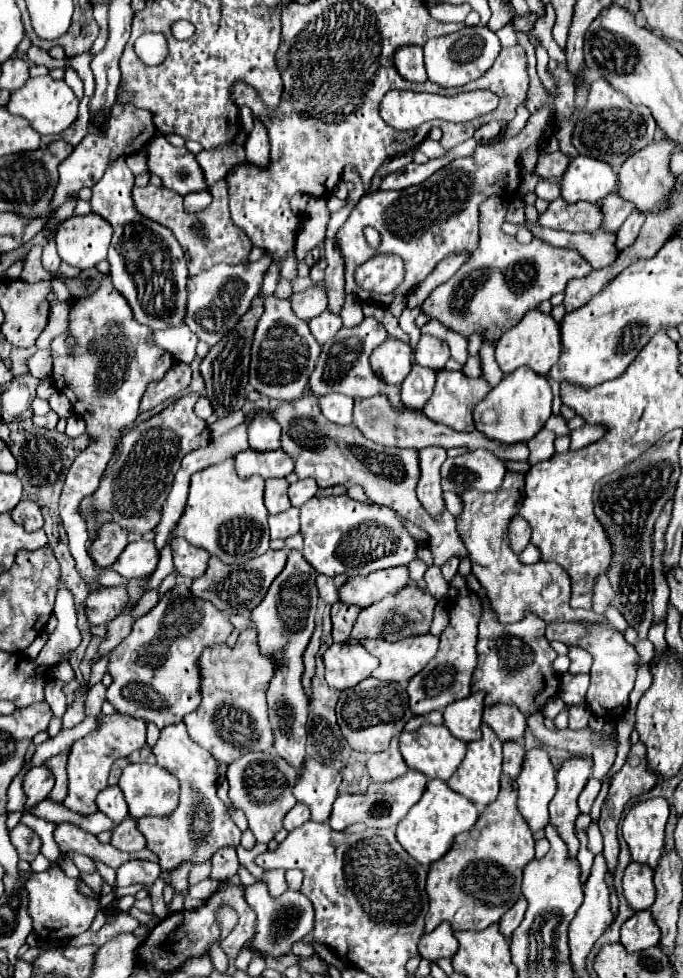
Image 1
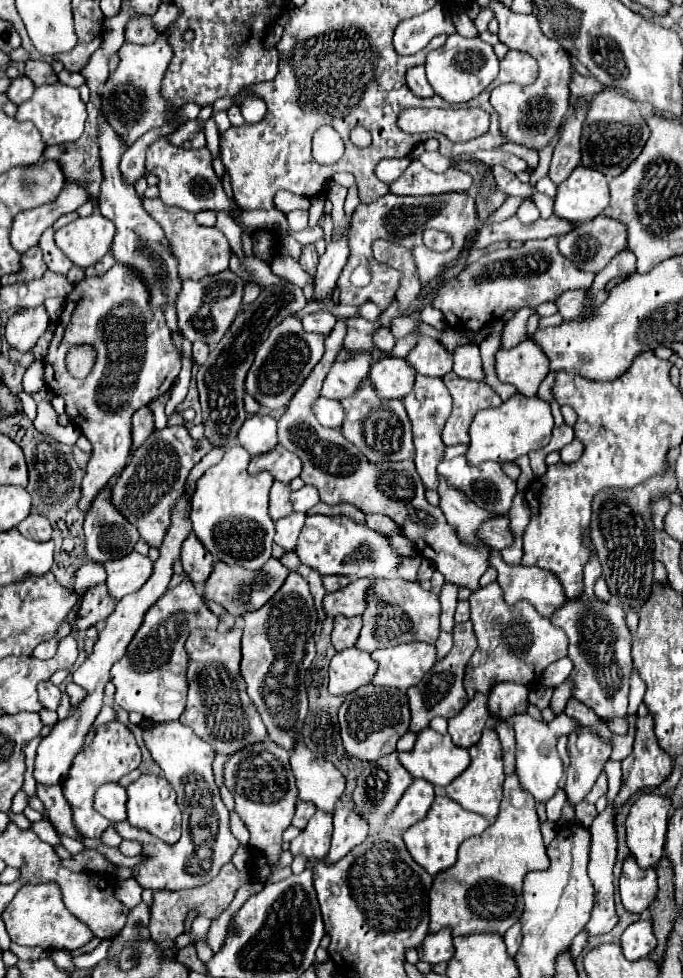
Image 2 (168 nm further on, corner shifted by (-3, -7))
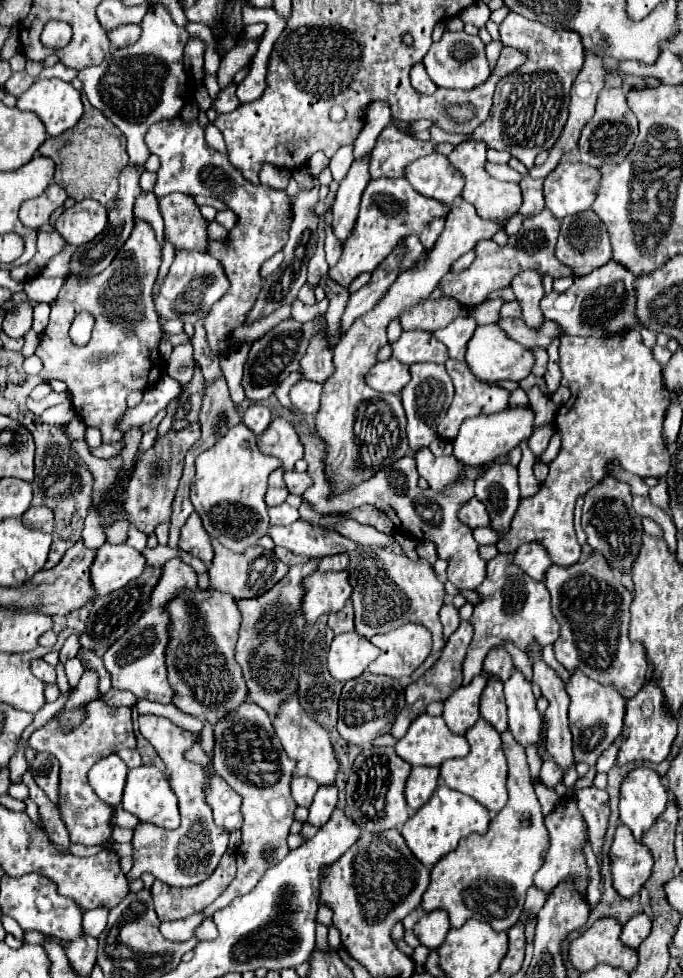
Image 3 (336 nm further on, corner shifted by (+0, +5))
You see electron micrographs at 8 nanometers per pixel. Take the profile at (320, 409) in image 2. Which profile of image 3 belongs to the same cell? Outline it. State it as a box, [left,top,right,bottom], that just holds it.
[289,380,323,414]

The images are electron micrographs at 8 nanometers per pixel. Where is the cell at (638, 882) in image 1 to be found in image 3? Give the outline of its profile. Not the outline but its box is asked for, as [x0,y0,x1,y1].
[609,826,653,898]

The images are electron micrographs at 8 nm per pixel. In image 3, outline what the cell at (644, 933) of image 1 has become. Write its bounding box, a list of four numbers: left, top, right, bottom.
[621,912,651,948]

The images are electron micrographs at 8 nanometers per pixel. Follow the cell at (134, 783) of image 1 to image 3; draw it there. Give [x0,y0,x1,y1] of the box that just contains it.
[121,766,179,830]

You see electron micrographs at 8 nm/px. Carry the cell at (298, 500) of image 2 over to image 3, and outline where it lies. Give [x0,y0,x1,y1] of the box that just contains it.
[285,472,313,496]

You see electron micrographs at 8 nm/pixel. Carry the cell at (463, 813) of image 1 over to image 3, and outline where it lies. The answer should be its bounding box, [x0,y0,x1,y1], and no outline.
[401,786,489,868]

